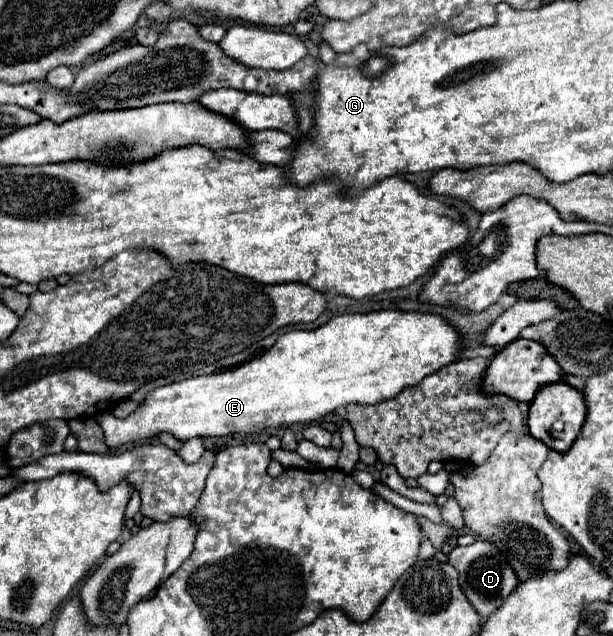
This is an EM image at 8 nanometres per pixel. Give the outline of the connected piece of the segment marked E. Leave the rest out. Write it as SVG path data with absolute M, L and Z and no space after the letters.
M373 311L337 315L325 325L301 331L293 329L283 333L271 349L251 361L203 377L189 377L179 383L153 389L145 401L125 419L117 419L111 413L103 415L105 443L111 451L127 443L139 443L155 439L167 431L179 441L193 437L221 437L231 433L257 433L267 427L283 427L293 423L309 423L333 413L337 407L359 403L373 405L391 399L401 393L403 387L419 385L423 377L439 371L443 365L457 361L461 353L461 337L445 319L433 313L403 313L403 311Z

